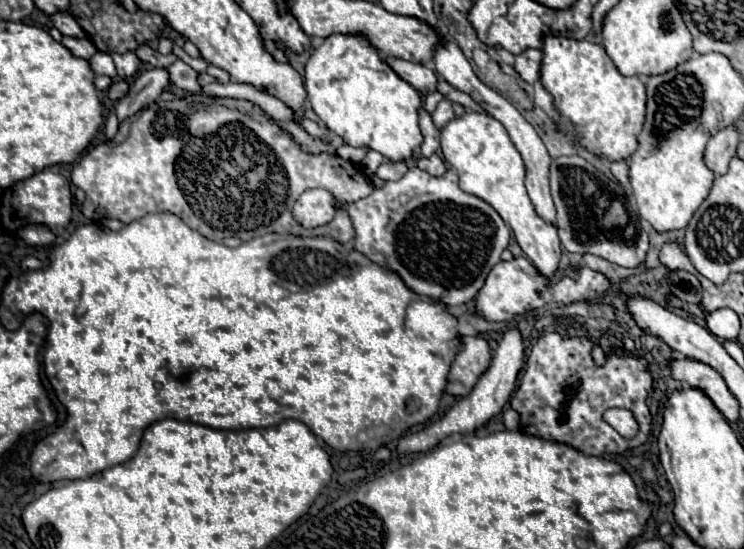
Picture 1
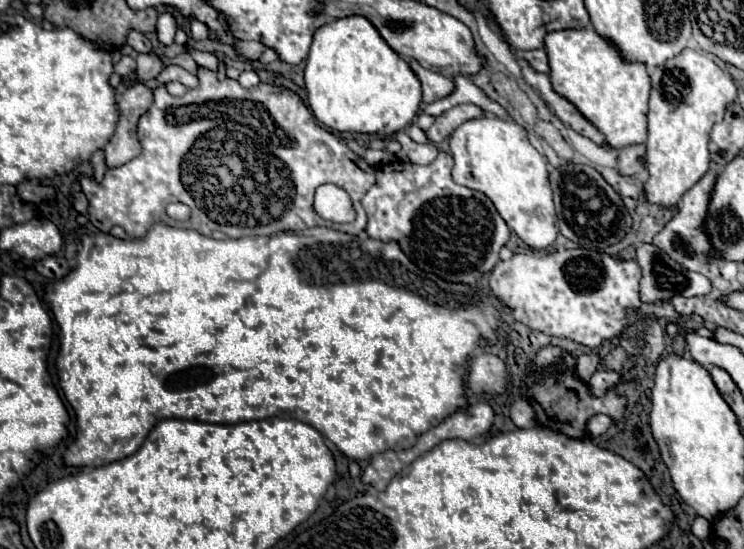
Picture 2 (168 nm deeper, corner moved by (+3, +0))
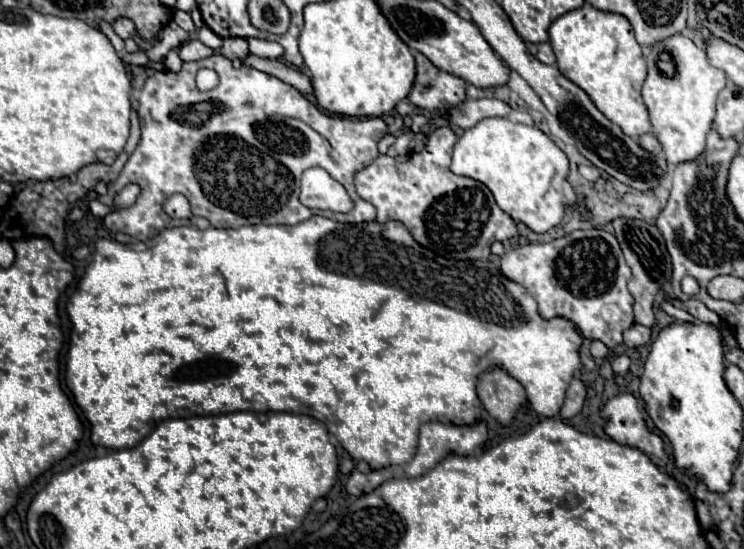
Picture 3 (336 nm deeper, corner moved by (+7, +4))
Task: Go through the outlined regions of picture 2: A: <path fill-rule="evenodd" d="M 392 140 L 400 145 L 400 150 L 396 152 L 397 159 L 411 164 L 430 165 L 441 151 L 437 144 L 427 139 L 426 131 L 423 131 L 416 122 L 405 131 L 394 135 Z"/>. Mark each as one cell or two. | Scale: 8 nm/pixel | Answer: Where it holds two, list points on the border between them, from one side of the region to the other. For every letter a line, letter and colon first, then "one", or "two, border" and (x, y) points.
A: two, border (403, 131), (419, 143), (429, 141)

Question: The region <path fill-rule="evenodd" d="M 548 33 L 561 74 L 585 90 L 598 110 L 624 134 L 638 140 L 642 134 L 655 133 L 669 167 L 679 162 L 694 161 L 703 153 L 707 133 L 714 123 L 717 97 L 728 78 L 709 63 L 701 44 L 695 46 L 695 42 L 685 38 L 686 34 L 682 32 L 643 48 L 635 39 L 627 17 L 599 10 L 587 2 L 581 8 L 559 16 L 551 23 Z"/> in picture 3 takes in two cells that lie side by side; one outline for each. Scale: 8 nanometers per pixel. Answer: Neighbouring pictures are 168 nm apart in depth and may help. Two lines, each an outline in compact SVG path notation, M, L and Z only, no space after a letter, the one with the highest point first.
M585 2L581 8L575 8L559 16L551 23L548 30L549 41L556 57L556 65L561 74L569 78L575 85L587 92L598 110L607 116L613 124L623 130L624 134L638 140L642 134L652 132L652 125L647 106L642 98L642 86L646 80L648 69L644 48L635 39L633 28L627 17L605 12Z
M685 32L674 34L670 38L665 38L655 45L644 48L648 73L642 86L642 98L648 108L652 133L656 134L660 145L662 145L662 151L669 167L673 167L679 162L694 161L699 154L703 153L707 133L714 123L719 91L728 83L727 75L709 63L703 46L701 44L695 46L695 42L685 38L685 35Z

